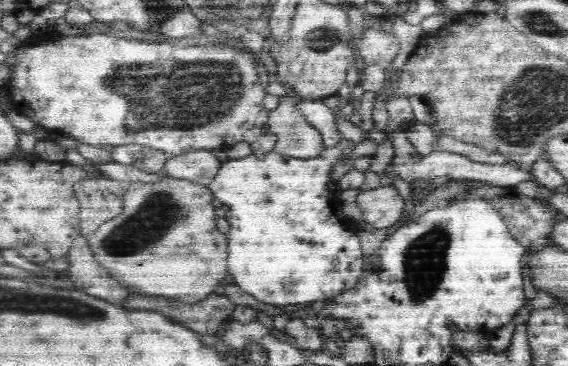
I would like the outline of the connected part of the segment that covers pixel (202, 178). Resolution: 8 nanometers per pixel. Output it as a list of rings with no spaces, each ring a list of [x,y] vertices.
[[[196,149],[168,155],[161,174],[209,186],[221,163],[222,158],[215,156],[211,150]]]

